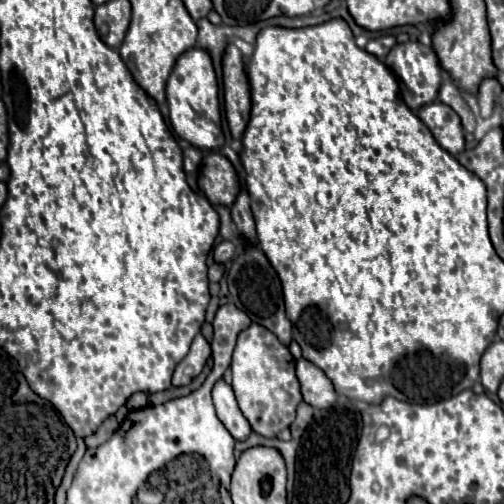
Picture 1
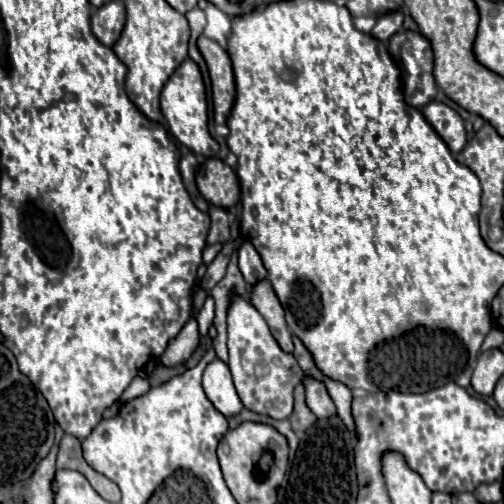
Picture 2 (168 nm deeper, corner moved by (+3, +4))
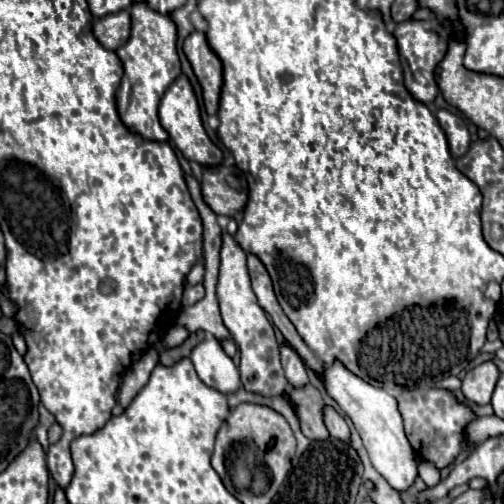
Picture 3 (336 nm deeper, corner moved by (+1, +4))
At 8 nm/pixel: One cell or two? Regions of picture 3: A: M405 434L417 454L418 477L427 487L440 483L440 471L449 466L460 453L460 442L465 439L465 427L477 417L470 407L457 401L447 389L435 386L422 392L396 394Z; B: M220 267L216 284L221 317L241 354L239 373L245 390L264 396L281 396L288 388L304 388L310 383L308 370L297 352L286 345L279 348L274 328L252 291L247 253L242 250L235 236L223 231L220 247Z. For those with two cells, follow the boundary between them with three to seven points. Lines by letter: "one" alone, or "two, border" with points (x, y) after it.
A: two, border (418, 456), (429, 459), (440, 470)
B: two, border (280, 348), (280, 364), (289, 387)

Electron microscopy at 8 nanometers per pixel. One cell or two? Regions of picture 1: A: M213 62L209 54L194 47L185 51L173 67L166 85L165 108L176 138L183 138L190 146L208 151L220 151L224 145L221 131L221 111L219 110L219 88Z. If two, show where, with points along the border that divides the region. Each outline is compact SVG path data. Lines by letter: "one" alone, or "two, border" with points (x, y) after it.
A: one

